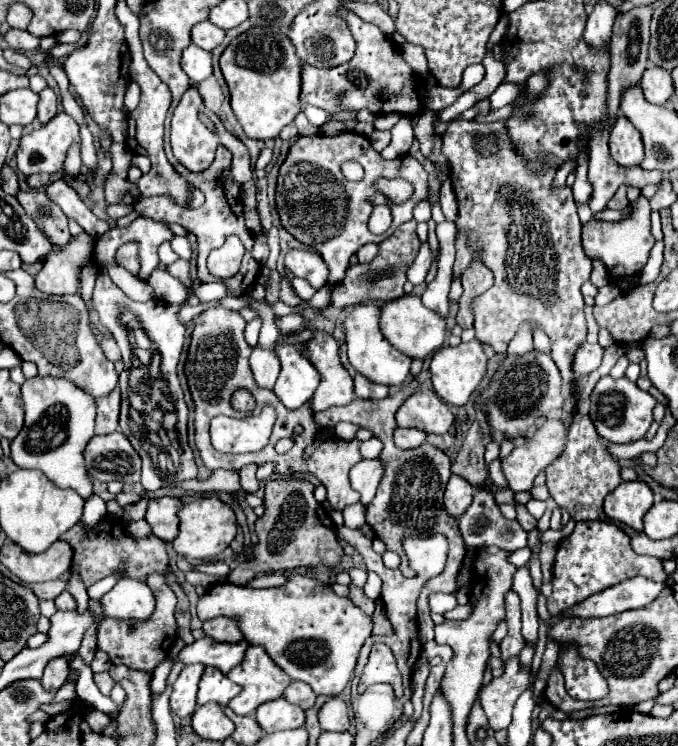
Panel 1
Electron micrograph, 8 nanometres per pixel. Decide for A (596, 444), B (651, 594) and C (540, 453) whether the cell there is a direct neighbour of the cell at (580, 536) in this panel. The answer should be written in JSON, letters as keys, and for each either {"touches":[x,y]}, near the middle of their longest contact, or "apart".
{"A":{"touches":[591,520]},"B":{"touches":[614,585]},"C":"apart"}

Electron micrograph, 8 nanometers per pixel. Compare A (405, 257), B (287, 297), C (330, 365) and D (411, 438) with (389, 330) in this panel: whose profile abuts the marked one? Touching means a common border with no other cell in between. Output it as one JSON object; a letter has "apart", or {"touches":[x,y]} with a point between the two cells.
{"A":{"touches":[395,299]},"B":"apart","C":"apart","D":"apart"}

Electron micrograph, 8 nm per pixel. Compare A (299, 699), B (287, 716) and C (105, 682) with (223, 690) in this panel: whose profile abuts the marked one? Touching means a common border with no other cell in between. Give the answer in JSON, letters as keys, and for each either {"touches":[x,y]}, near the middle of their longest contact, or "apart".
{"A":"apart","B":"apart","C":"apart"}

